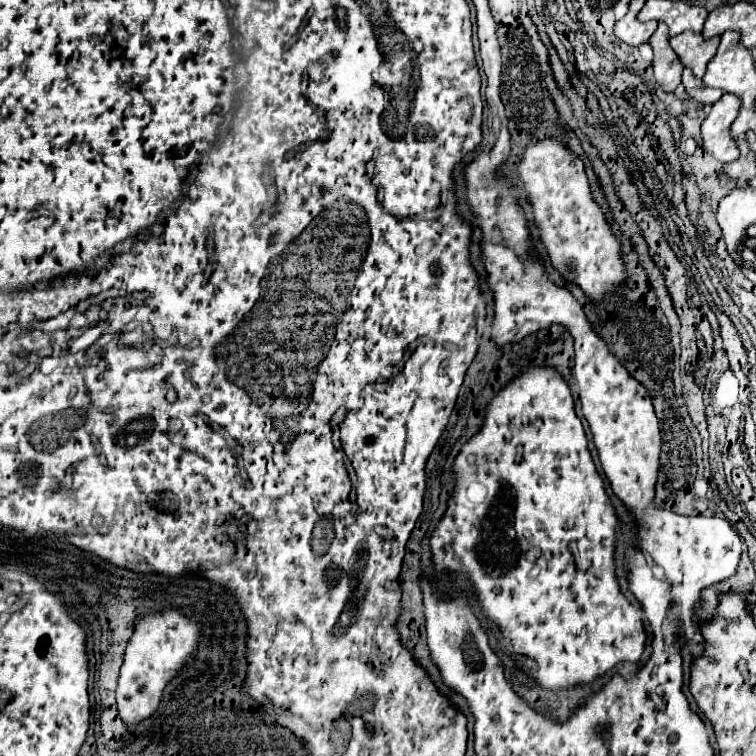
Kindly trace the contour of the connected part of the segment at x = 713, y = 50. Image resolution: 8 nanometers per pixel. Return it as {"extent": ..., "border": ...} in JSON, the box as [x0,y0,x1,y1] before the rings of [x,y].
{"extent":[671,32,721,78],"border":[[[681,32],[671,38],[671,46],[677,52],[677,56],[681,58],[681,62],[687,68],[691,68],[697,78],[703,78],[707,64],[717,54],[719,40],[721,40],[719,36],[705,40],[697,32]]]}

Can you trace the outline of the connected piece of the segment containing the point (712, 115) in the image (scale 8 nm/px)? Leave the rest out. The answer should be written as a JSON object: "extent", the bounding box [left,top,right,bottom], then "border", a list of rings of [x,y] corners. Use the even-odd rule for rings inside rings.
{"extent":[701,94,741,162],"border":[[[723,94],[723,98],[713,104],[713,110],[709,112],[709,116],[701,126],[705,150],[711,152],[721,162],[731,162],[737,160],[739,156],[737,140],[733,140],[729,132],[733,120],[737,118],[739,108],[741,108],[741,100],[737,100],[737,96]]]}

